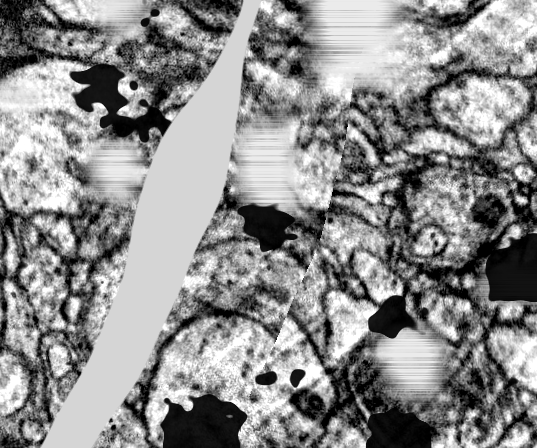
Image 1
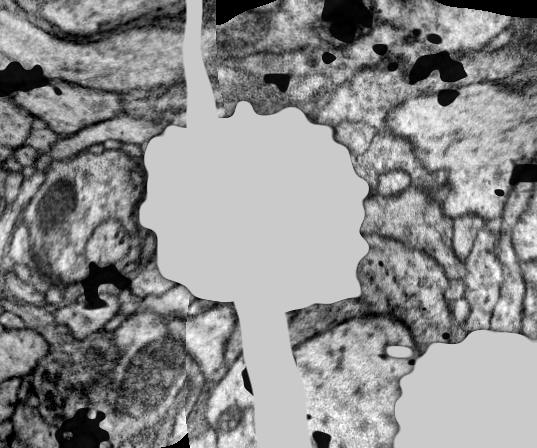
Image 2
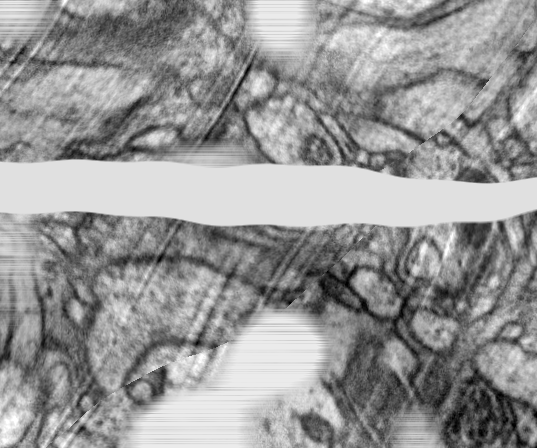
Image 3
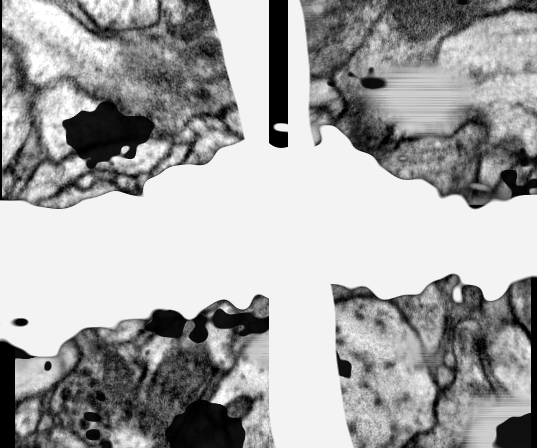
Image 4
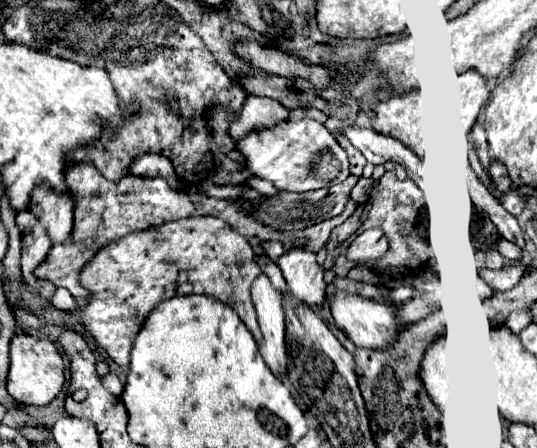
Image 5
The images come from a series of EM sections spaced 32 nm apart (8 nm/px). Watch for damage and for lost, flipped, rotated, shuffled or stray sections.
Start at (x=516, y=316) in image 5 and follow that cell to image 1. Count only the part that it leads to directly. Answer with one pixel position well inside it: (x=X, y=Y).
(x=512, y=311)

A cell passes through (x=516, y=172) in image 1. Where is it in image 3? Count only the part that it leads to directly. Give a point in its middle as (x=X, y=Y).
(x=514, y=147)

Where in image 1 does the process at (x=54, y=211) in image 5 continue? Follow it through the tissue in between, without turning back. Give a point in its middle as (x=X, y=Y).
(x=59, y=232)

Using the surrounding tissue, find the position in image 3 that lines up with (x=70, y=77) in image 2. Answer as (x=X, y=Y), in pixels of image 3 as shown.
(x=426, y=69)

